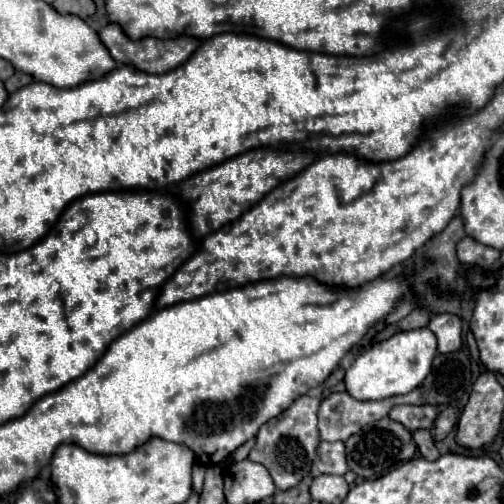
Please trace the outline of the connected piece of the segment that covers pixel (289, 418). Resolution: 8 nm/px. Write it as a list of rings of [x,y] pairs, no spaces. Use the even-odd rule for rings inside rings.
[[[300,396],[284,414],[272,418],[272,422],[266,422],[258,436],[256,444],[250,452],[252,462],[260,462],[266,466],[270,472],[276,488],[288,490],[296,486],[304,476],[308,476],[312,460],[316,458],[316,450],[320,444],[320,434],[318,434],[318,406],[320,398],[310,398],[310,396]]]

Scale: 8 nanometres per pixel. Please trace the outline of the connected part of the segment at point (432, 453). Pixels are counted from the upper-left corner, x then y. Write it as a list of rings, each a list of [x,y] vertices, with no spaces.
[[[426,428],[414,430],[414,432],[412,432],[412,438],[414,438],[414,442],[416,442],[420,454],[422,454],[426,460],[436,460],[436,458],[440,456],[438,448],[436,448],[434,442],[432,442],[432,434],[430,434],[430,430],[426,430]]]

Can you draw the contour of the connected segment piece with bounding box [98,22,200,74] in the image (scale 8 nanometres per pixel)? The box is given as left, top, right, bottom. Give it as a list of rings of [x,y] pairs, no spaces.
[[[106,24],[100,32],[100,40],[106,46],[106,50],[112,54],[112,58],[120,64],[126,66],[134,66],[138,70],[144,70],[148,74],[164,74],[168,70],[174,70],[176,66],[184,64],[192,52],[200,46],[200,42],[196,38],[174,38],[174,40],[158,40],[158,38],[142,38],[142,40],[130,40],[120,24]]]

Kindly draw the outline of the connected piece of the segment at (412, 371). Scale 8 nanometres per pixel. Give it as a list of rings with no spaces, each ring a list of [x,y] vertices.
[[[428,328],[398,332],[388,340],[374,344],[368,352],[360,354],[346,370],[346,390],[356,400],[380,400],[396,394],[408,394],[424,382],[430,374],[432,360],[436,356],[436,336]]]

